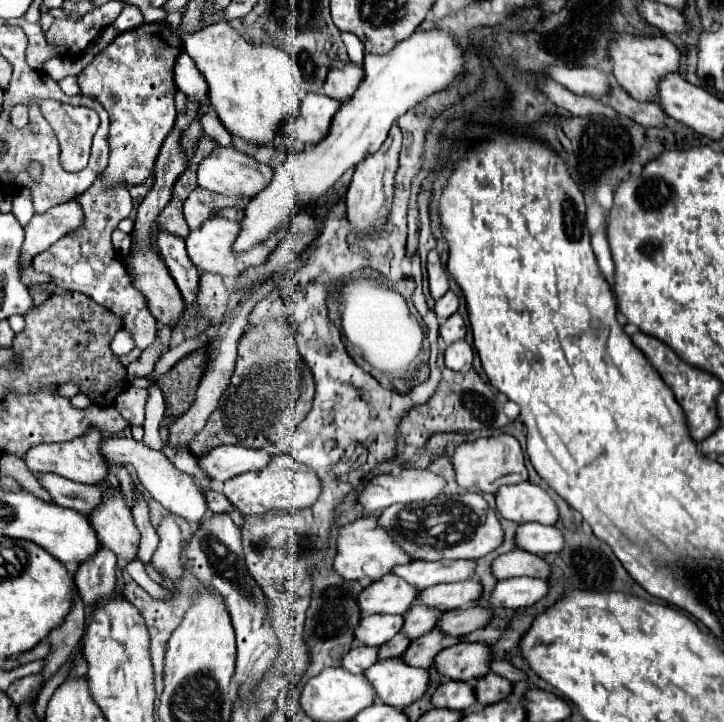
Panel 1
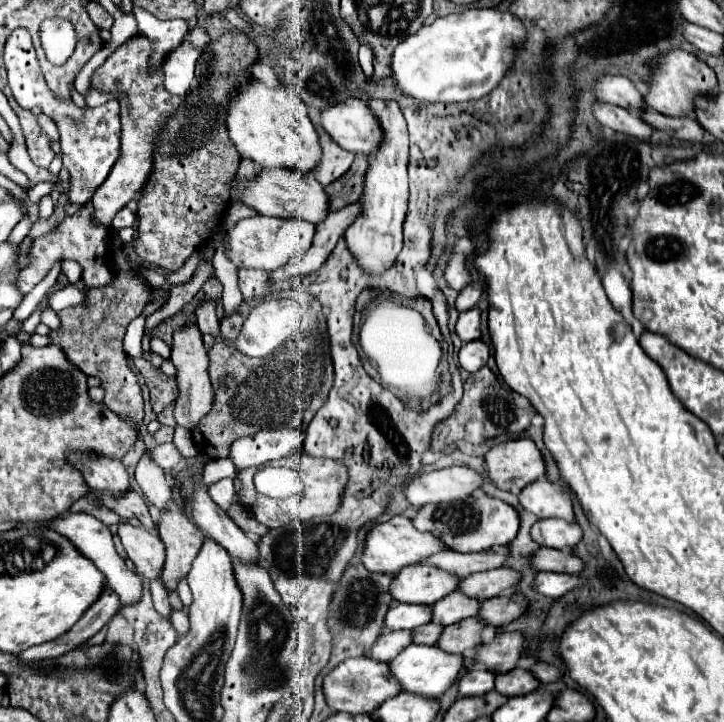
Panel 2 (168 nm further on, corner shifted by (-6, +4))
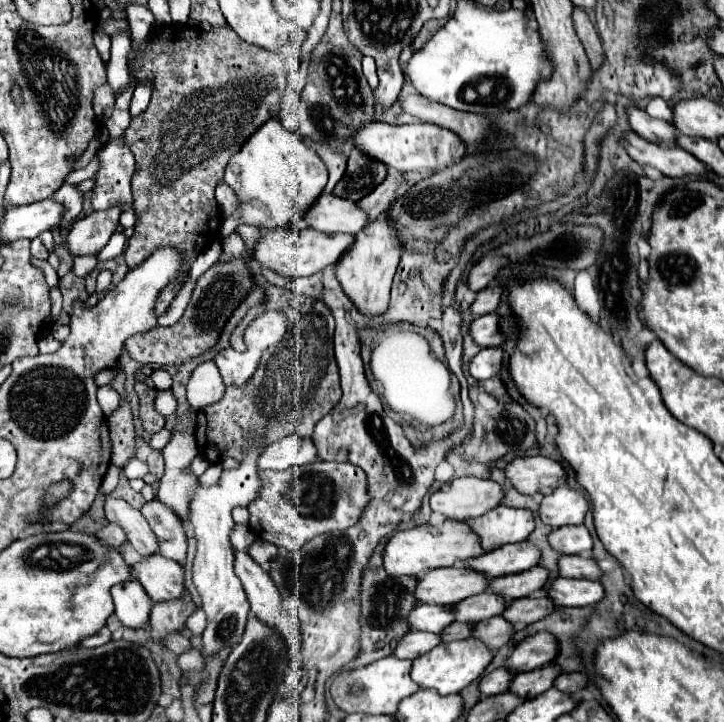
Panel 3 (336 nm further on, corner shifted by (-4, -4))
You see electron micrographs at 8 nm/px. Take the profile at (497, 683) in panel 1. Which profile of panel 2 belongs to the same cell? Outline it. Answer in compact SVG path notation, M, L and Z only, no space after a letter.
M513 669L509 673L495 677L495 691L513 697L513 695L527 695L539 687L539 681L531 675L531 671L525 669Z

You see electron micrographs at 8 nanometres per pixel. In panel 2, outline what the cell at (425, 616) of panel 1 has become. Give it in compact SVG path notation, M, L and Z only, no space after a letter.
M453 591L453 593L449 593L443 599L439 599L433 605L433 619L431 619L431 623L443 625L443 627L445 625L453 625L453 623L457 623L461 619L475 617L477 609L479 609L479 601L477 599L471 599L471 597L465 597L459 591Z

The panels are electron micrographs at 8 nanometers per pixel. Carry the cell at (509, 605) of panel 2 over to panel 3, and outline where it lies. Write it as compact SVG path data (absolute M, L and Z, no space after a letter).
M525 597L525 599L515 599L507 605L509 609L503 611L503 617L509 621L509 623L521 623L521 625L529 625L529 623L535 623L543 617L547 617L549 613L555 611L555 603L551 597Z

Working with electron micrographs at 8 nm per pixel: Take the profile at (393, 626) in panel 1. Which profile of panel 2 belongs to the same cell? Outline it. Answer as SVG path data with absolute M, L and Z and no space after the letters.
M399 603L393 605L387 611L387 617L383 621L385 629L397 631L397 629L415 629L419 625L425 625L431 621L431 607L429 605L407 605Z

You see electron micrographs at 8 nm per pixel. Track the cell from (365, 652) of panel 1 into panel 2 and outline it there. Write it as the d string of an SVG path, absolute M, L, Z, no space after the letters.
M385 631L379 635L375 647L371 647L367 657L373 661L387 663L407 645L411 645L411 631Z

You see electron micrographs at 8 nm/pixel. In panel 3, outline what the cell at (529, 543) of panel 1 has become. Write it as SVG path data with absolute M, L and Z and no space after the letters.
M585 525L559 527L549 535L549 543L563 555L591 555L593 539Z

